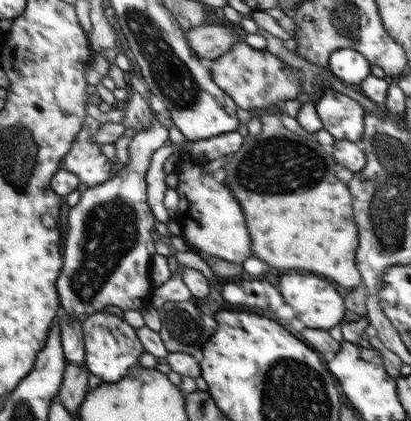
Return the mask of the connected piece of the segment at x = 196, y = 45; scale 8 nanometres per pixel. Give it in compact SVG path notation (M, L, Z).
M219 25L190 28L186 31L186 35L188 47L207 63L230 50L234 42L242 41L237 33Z

